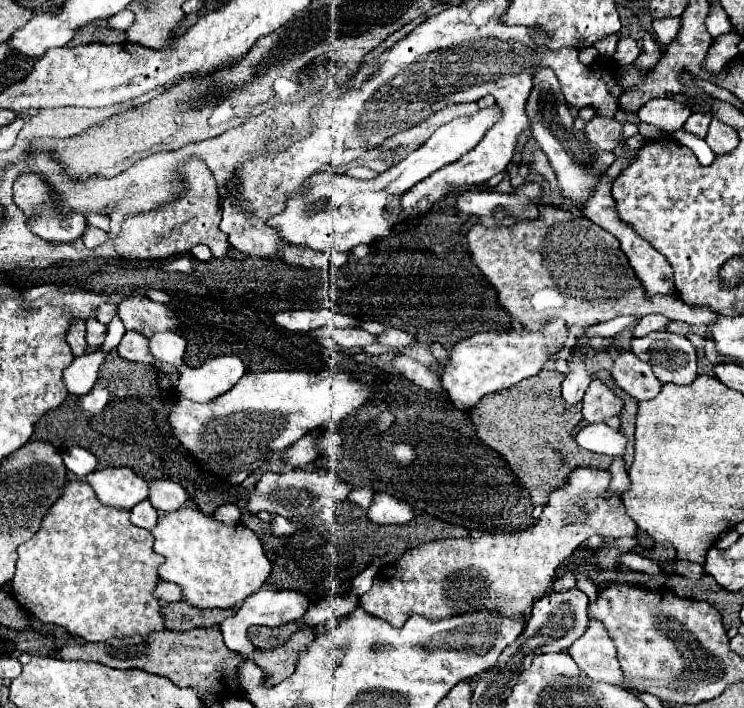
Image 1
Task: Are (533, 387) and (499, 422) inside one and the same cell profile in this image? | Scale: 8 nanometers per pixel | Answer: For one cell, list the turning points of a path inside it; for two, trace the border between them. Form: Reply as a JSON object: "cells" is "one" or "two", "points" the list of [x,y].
{"cells":"one","points":[[519,411]]}

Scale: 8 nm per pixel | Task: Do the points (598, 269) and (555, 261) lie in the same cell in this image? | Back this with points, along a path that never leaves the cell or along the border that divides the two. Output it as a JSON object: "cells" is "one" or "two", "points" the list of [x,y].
{"cells":"one","points":[[577,268]]}

